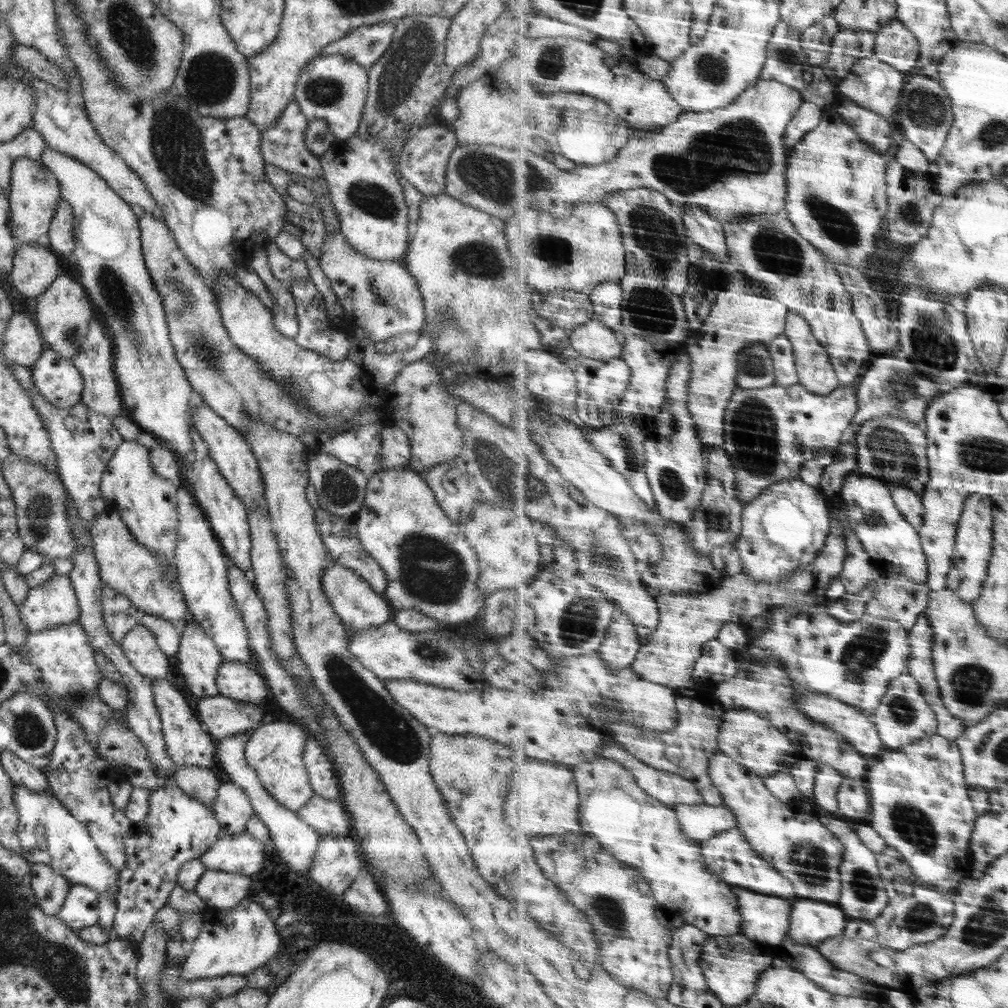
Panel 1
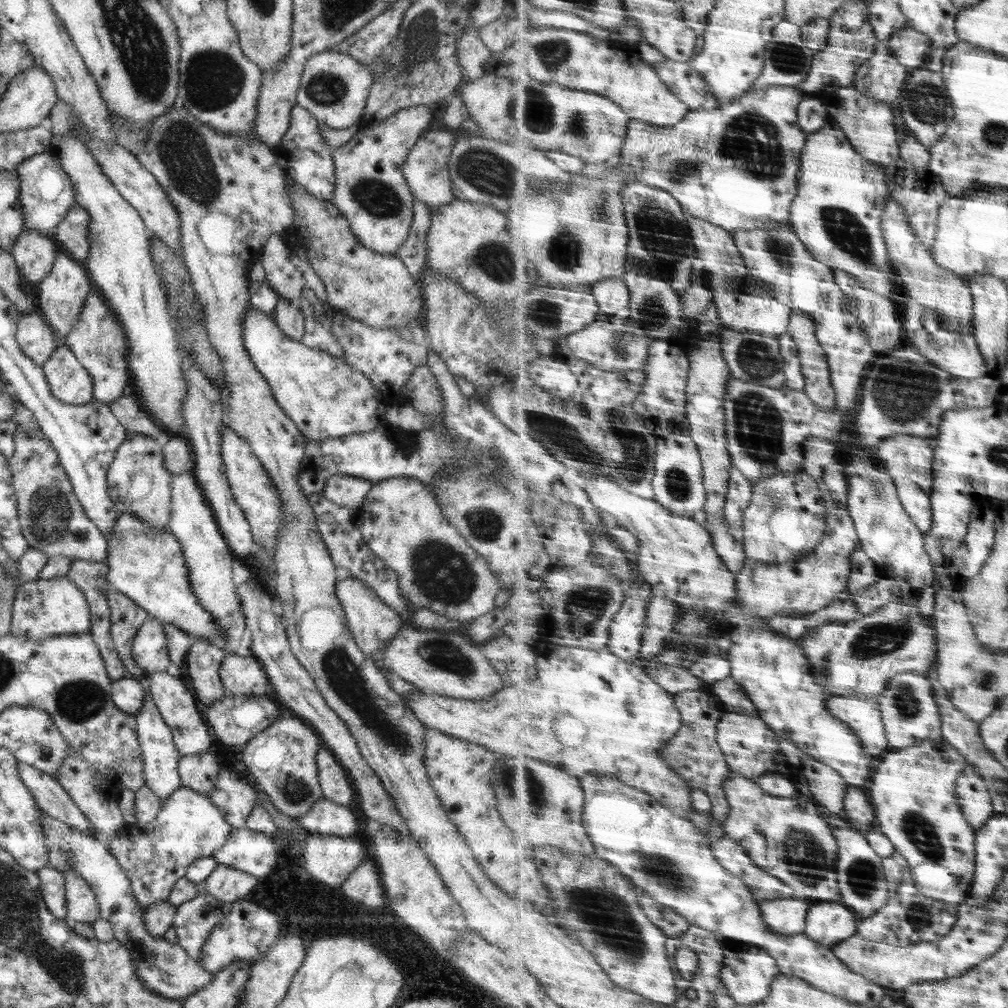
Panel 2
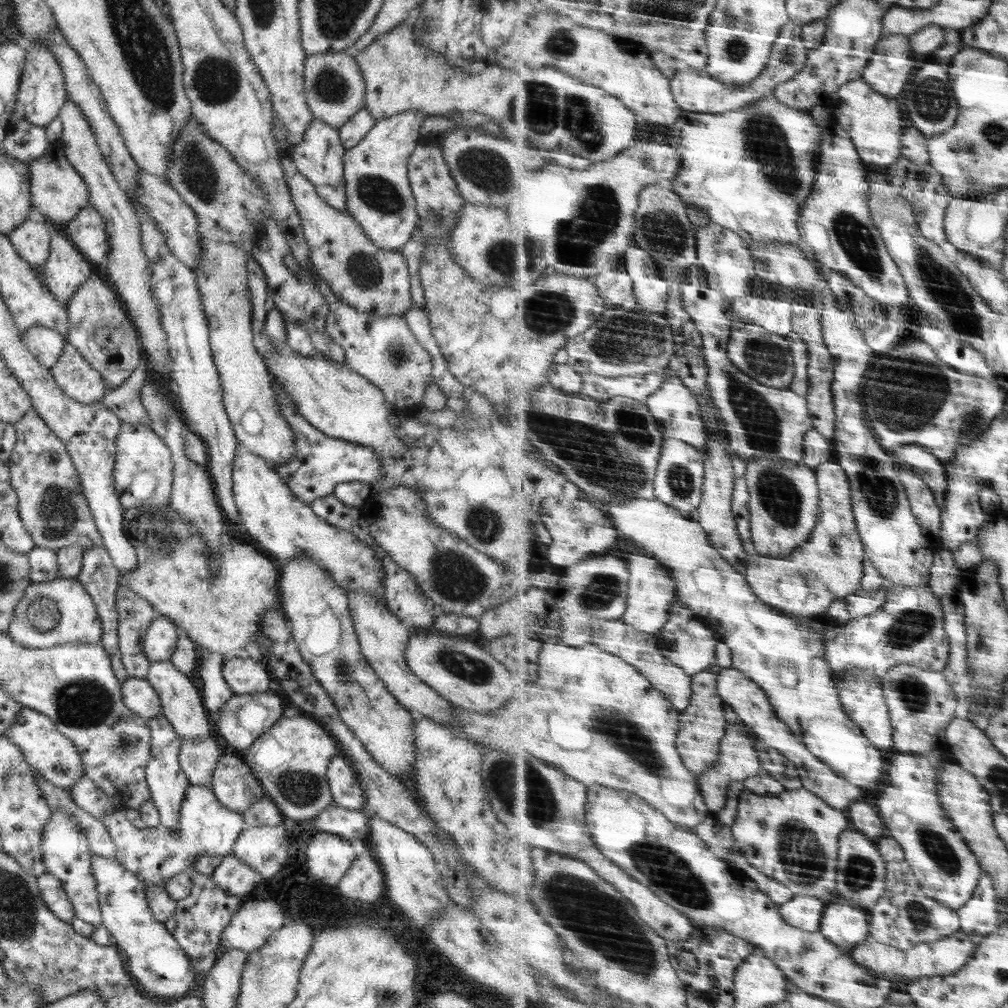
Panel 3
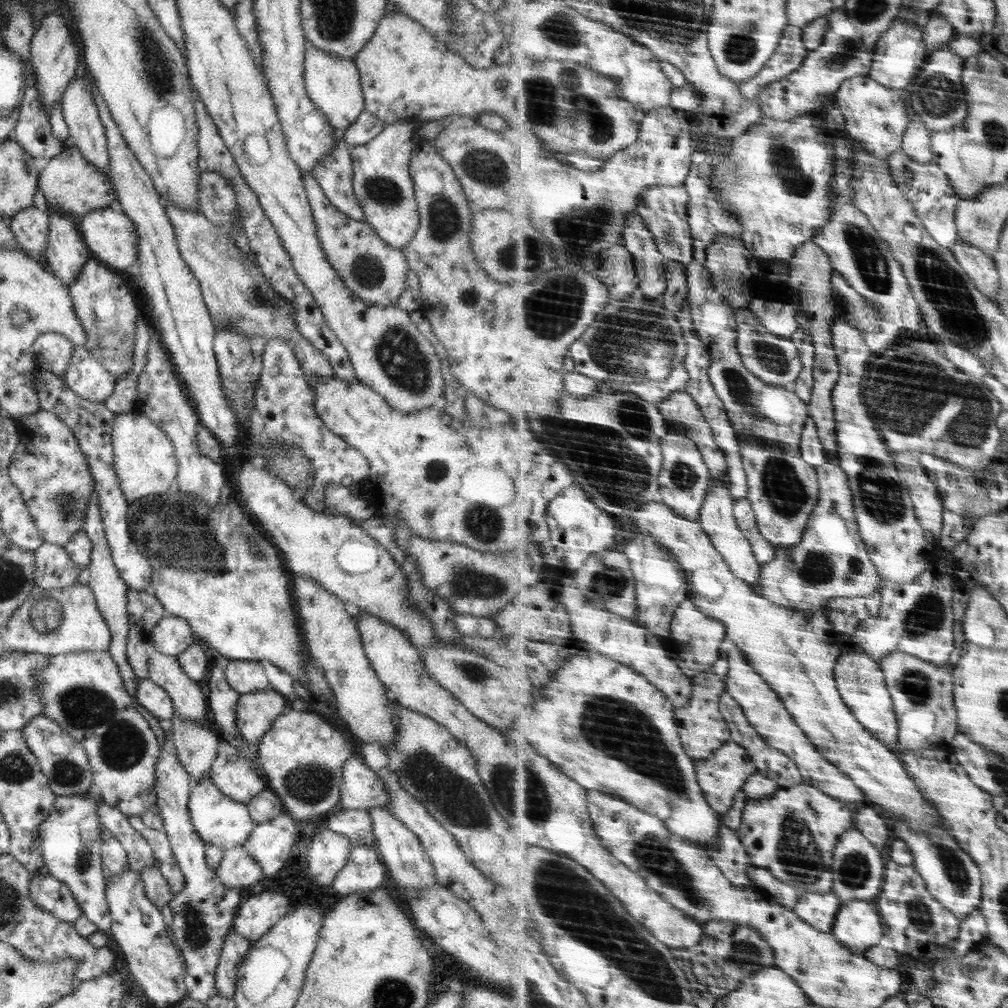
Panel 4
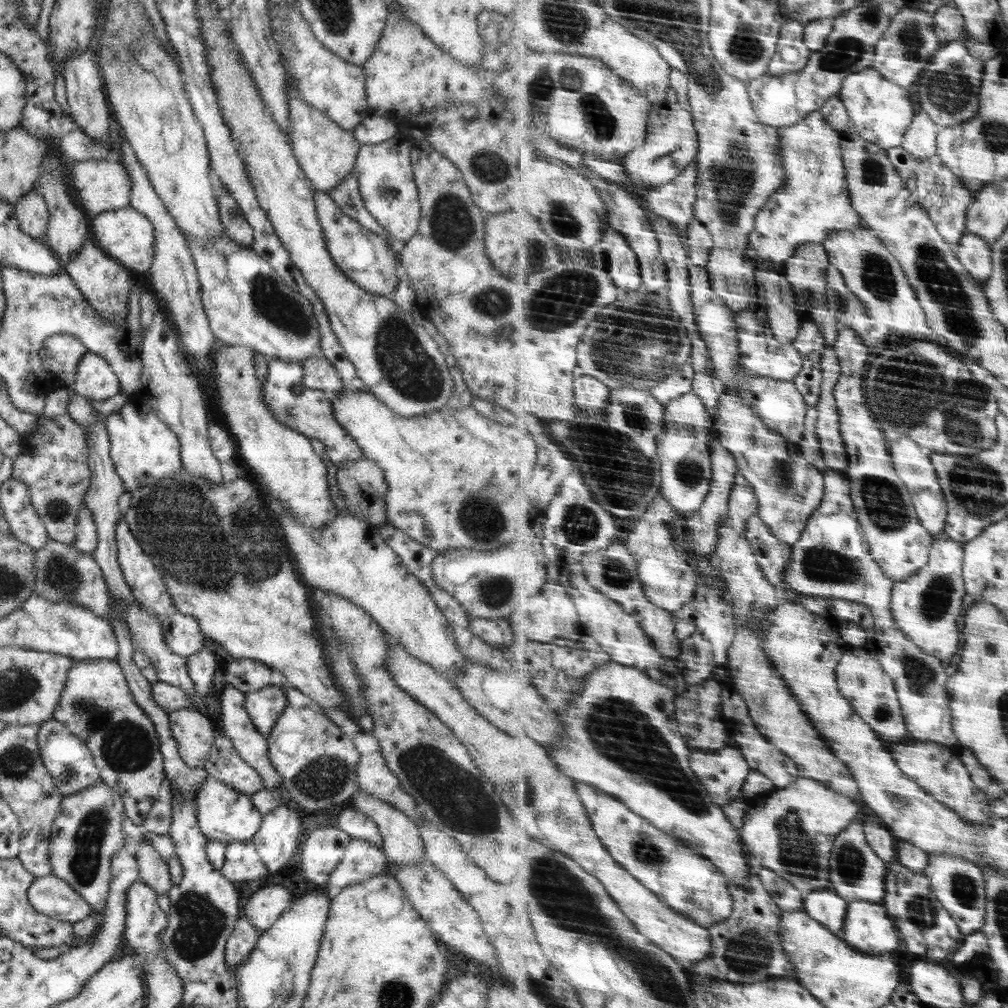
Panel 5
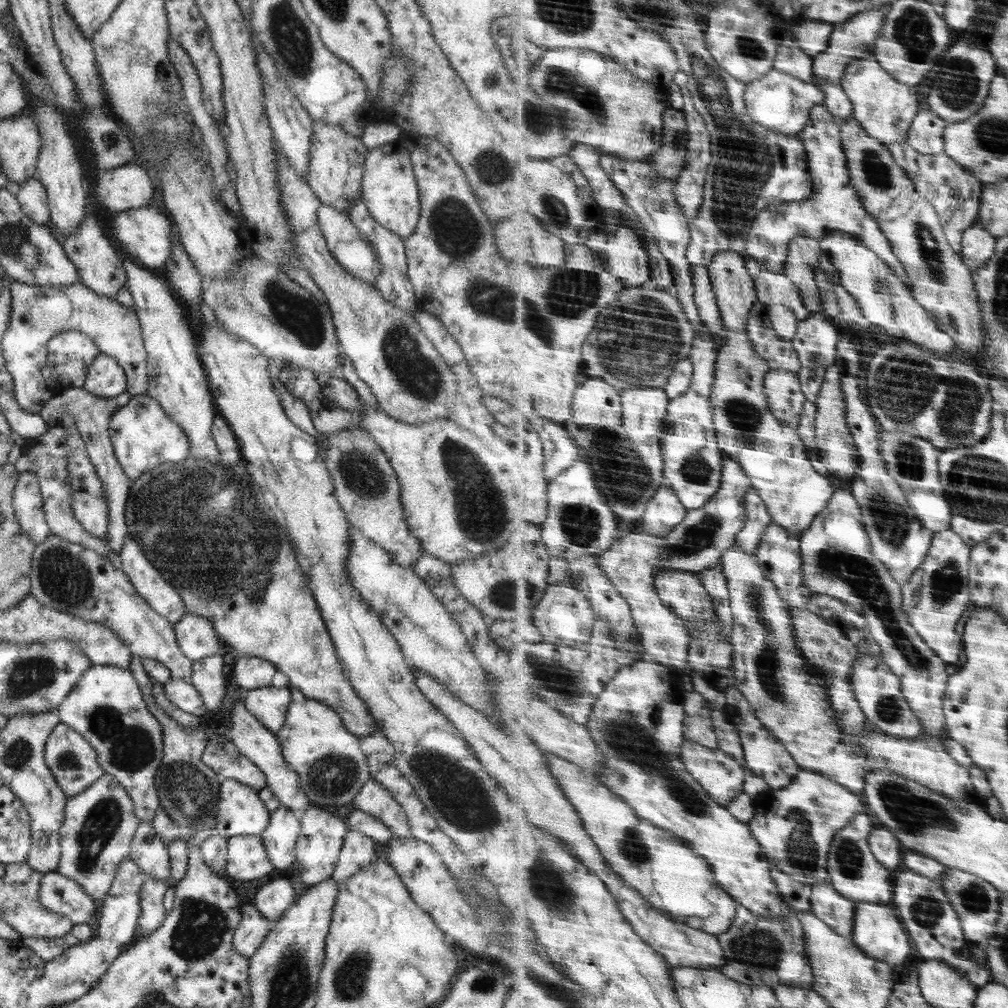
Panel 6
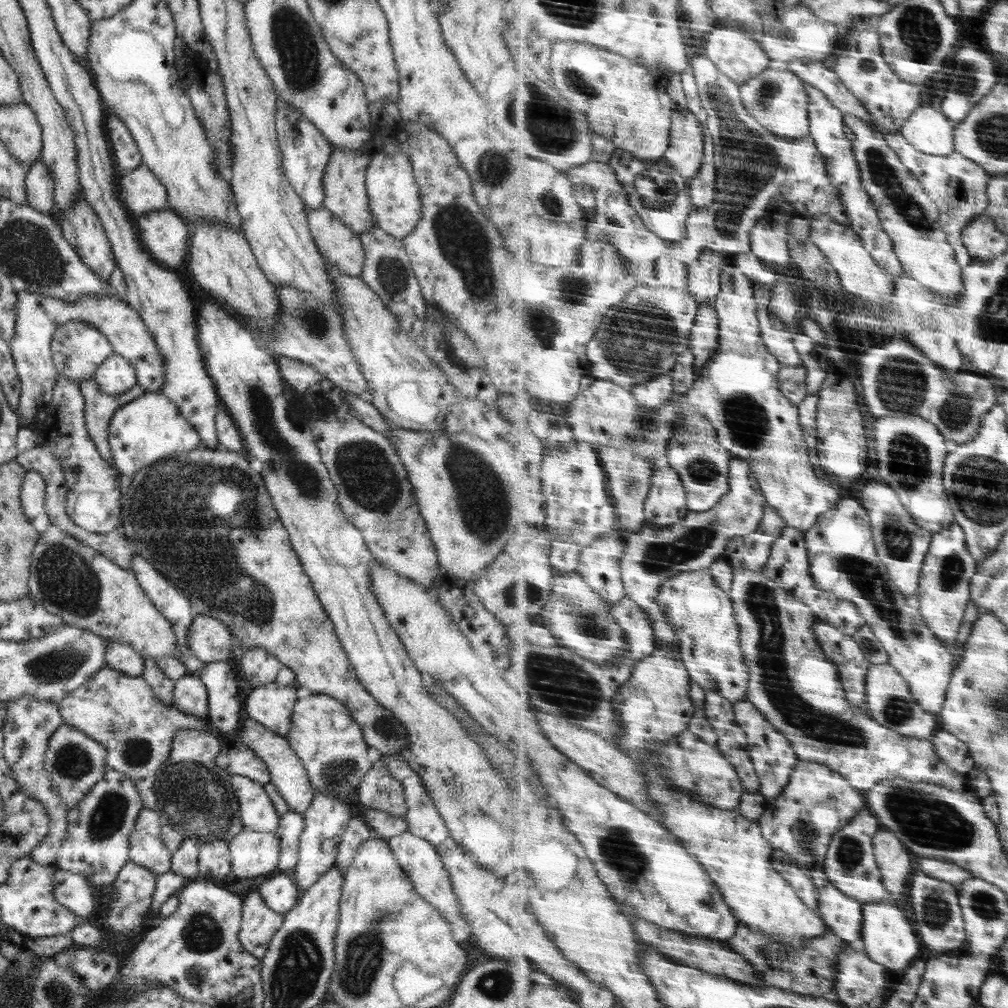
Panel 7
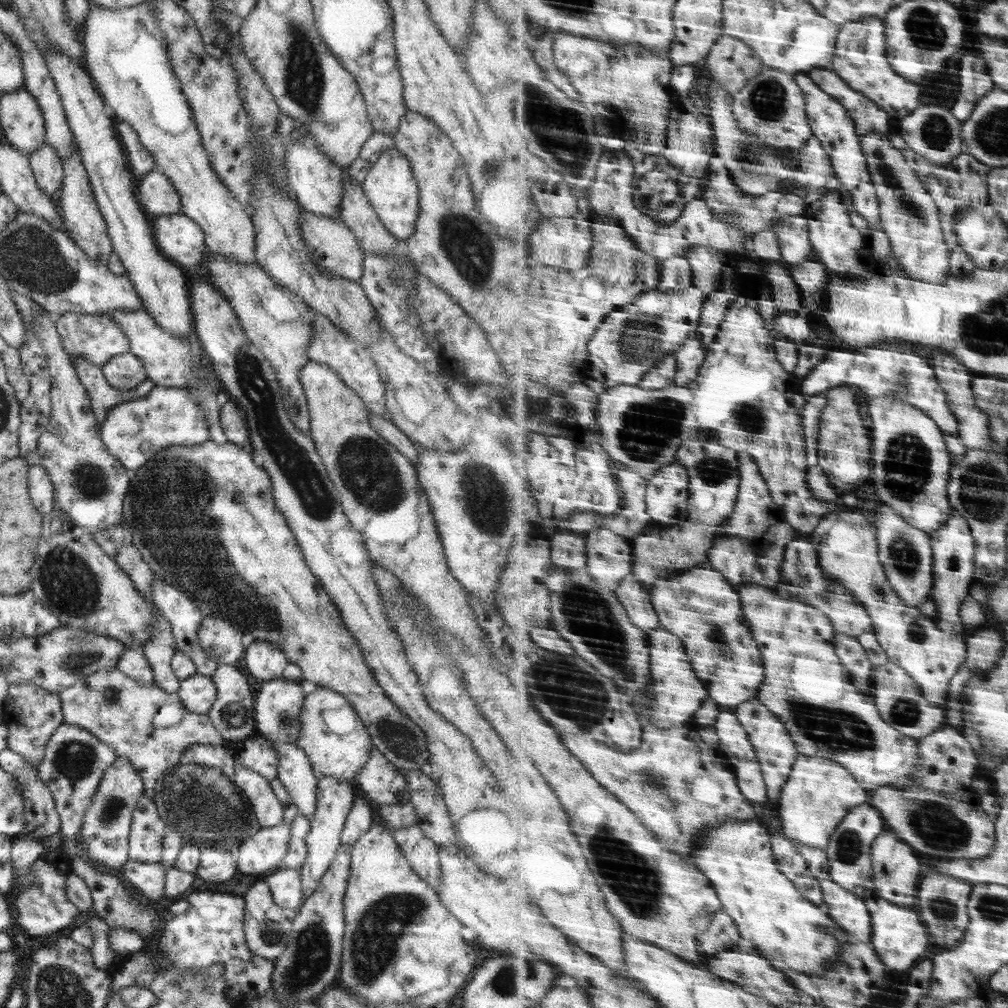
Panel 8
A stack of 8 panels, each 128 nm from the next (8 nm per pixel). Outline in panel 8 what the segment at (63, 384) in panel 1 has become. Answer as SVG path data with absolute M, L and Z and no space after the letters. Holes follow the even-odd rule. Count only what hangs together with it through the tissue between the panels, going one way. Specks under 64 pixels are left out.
M129 351L108 358L101 371L109 386L121 390L137 387L147 378L141 361Z

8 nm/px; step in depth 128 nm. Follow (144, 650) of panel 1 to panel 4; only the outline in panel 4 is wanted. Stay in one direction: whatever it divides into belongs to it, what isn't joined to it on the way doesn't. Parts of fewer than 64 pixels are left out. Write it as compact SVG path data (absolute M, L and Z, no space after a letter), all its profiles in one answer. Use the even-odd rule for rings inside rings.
M165 614L148 631L153 648L166 655L175 656L197 642L186 620L171 614Z

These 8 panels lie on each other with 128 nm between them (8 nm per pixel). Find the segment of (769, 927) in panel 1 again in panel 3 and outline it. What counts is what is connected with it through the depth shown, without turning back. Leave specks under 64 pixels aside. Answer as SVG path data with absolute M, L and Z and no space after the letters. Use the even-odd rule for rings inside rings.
M795 896L791 902L780 906L781 917L785 919L785 923L809 932L817 932L820 929L825 910L829 908L823 898L813 896Z

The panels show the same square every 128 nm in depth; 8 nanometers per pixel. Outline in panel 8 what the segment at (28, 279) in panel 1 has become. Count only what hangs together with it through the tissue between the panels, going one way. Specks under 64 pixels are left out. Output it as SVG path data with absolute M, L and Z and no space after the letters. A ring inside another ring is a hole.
M44 142L37 150L27 154L28 166L37 188L48 197L60 188L63 178L62 162L50 144Z

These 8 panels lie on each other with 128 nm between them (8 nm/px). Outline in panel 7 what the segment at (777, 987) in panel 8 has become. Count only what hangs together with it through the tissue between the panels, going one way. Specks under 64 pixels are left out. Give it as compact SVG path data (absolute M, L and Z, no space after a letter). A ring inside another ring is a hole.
M632 920L631 922L636 925L636 932L638 932L638 936L641 936L644 944L660 950L672 960L692 965L693 968L700 968L714 975L728 977L732 980L741 980L741 983L753 984L757 988L765 987L763 979L761 979L756 968L750 963L750 960L746 956L735 952L724 941L713 941L711 939L684 935L679 931L674 931L655 923L645 922L645 920Z

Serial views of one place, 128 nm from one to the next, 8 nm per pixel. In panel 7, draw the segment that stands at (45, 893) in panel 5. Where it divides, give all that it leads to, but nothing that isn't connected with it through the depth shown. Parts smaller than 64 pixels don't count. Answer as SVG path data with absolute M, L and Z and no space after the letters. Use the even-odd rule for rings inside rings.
M56 869L51 895L75 916L88 919L93 912L90 884L81 875Z

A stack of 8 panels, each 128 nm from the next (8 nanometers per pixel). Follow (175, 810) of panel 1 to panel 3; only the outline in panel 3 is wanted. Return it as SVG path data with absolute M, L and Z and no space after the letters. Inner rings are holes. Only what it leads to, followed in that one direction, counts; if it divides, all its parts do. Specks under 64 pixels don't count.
M197 785L185 788L174 833L161 823L137 828L125 818L122 809L106 812L101 822L115 844L115 861L141 881L144 890L147 887L163 887L167 879L179 872L184 873L199 856L223 858L230 855L237 835L247 827L242 815L227 810L215 798L210 787Z

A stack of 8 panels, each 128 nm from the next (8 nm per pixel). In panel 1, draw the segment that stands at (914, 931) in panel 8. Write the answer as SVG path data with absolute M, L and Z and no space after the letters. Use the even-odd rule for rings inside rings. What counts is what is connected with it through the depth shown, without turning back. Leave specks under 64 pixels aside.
M799 900L793 906L793 916L788 932L788 941L816 947L825 939L844 934L850 922L848 915L833 904L817 900Z

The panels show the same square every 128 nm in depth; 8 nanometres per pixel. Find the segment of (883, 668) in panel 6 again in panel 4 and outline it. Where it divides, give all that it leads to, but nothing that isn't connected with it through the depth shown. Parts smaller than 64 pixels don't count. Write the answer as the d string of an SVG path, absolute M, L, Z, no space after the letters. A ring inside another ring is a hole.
M842 653L836 664L836 681L843 700L849 705L857 720L883 744L898 746L899 720L894 709L892 693L881 665L867 653Z

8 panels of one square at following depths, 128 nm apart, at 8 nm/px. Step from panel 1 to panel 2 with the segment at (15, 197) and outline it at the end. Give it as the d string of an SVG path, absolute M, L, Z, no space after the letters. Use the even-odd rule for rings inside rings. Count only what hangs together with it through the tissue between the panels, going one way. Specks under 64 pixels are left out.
M47 152L29 156L28 160L21 162L14 171L18 178L17 198L23 215L22 228L50 234L55 226L63 220L69 205L75 203L72 184L69 182L68 176ZM41 170L45 170L45 188L51 188L51 196L53 196L51 200L43 200L37 190L37 180L41 178Z

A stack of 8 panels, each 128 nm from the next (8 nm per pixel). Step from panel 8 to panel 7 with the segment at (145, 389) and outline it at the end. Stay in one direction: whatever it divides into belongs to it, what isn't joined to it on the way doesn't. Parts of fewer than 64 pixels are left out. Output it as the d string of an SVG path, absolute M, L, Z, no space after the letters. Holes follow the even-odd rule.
M92 377L78 384L83 397L83 416L85 429L89 439L95 445L99 456L108 464L112 464L112 456L107 444L107 426L111 415L121 406L144 394L143 388L138 385L123 392L120 397L99 392Z

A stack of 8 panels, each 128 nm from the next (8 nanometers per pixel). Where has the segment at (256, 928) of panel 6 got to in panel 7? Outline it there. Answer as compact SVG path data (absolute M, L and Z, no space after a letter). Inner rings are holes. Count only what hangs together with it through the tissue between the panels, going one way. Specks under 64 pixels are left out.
M249 892L242 899L240 928L237 934L243 950L259 960L265 954L268 942L283 924L283 914L265 906L259 892Z

